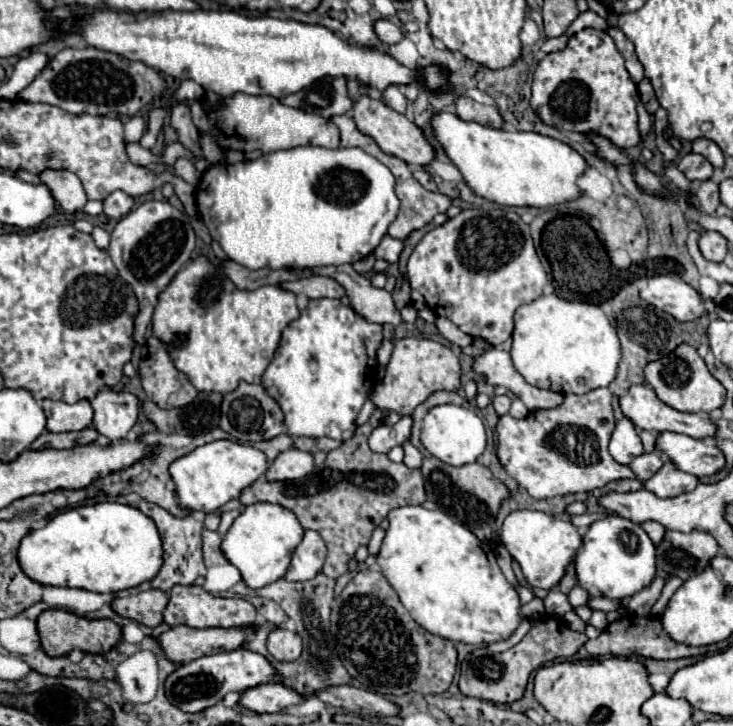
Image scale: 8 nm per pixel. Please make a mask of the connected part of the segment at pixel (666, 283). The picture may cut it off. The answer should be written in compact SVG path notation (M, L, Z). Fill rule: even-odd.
M678 276L650 278L648 286L640 290L640 296L654 308L674 316L678 322L692 322L716 312L712 300L706 300L700 292L696 292L696 288Z

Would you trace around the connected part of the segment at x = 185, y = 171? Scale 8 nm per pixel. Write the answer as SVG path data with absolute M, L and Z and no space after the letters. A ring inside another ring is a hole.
M178 158L174 164L174 172L176 172L176 176L180 176L182 180L186 180L188 184L194 184L194 186L200 180L200 172L194 168L192 160L188 160L188 158Z

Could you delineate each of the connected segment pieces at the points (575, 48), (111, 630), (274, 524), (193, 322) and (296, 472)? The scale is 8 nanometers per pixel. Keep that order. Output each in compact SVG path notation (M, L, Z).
M594 28L576 32L560 52L546 54L536 66L532 80L530 108L552 128L578 134L598 134L618 148L640 144L638 132L638 90L624 68L624 58L612 38Z
M46 610L38 616L38 634L42 650L48 656L66 656L72 650L82 650L90 654L106 654L114 644L122 640L120 626L112 620L88 620L66 610Z
M252 504L246 506L246 510L230 526L222 540L222 552L240 570L250 588L262 588L274 580L280 580L288 572L292 552L300 544L302 536L304 528L294 512L278 504Z
M200 256L186 264L158 296L152 328L154 336L172 352L176 368L188 376L196 390L226 394L240 380L258 382L262 378L278 348L282 330L298 316L292 292L278 286L248 292L238 290L232 282L222 282L220 288L218 266Z
M296 448L282 452L268 468L266 480L270 482L284 482L284 480L298 480L314 470L314 456Z

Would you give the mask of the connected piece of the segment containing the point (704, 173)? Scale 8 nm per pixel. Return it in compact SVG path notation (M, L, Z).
M686 154L680 162L678 162L678 170L692 182L702 182L702 180L710 180L712 178L712 164L698 154Z

